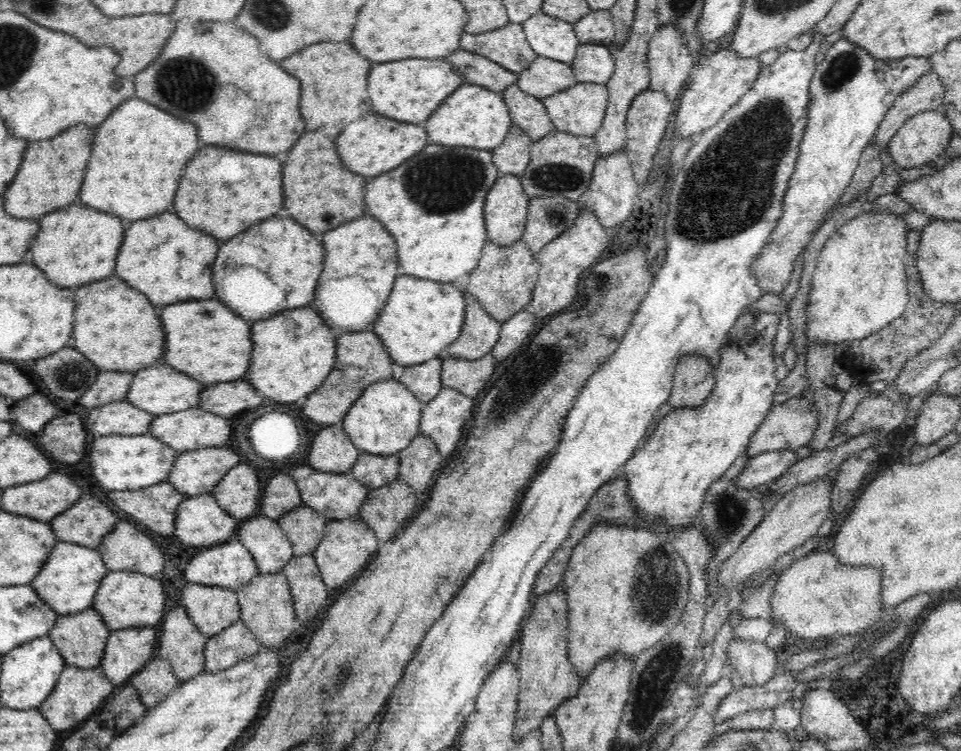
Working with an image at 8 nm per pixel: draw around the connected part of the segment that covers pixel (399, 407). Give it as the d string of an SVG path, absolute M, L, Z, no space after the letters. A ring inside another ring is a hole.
M380 380L362 390L362 396L342 418L343 428L360 451L383 456L398 455L421 434L422 405L421 400L399 380Z

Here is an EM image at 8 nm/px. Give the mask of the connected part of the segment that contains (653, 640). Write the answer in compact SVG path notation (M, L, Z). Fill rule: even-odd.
M594 524L578 542L561 583L568 604L569 659L580 681L596 668L602 658L614 652L624 652L628 660L635 661L644 650L652 648L672 633L684 617L690 599L689 585L687 563L666 537L656 531L630 525Z

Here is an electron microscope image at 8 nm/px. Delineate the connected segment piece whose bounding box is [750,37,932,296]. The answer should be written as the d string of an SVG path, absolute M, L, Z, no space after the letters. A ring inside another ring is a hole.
M841 37L831 44L825 54L825 59L816 66L817 70L810 84L810 107L808 112L808 126L801 143L800 156L796 162L796 170L788 182L788 190L784 194L784 209L778 226L770 234L768 242L760 256L752 262L752 276L758 281L765 293L777 294L790 282L790 275L794 270L796 256L804 252L807 244L812 240L816 228L824 222L826 214L840 204L840 199L848 185L852 182L856 167L864 150L869 146L878 130L880 122L896 102L898 96L905 94L932 70L929 57L906 57L894 60L876 59L866 49L858 47L852 41Z

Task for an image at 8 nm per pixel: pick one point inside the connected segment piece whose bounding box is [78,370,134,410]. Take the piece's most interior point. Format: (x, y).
(109, 387)

